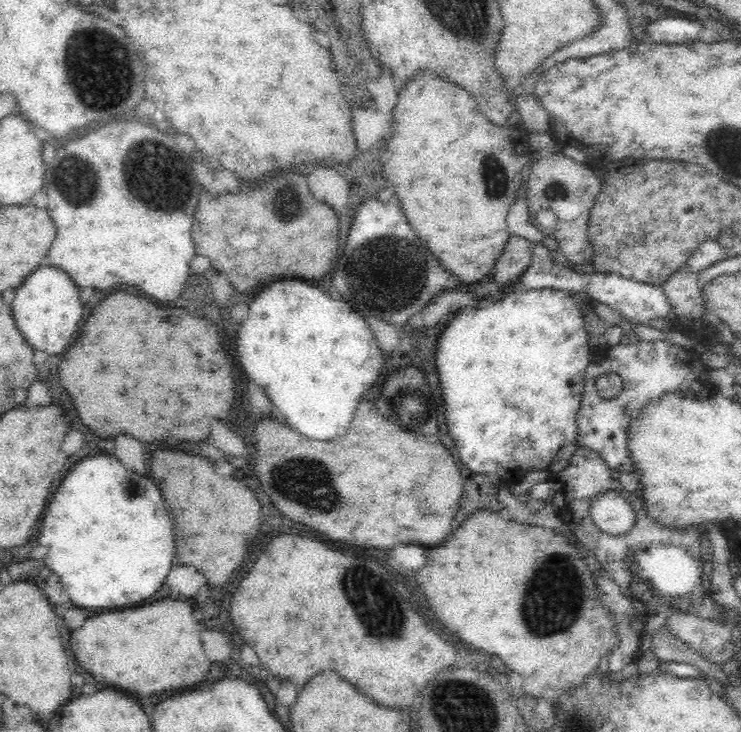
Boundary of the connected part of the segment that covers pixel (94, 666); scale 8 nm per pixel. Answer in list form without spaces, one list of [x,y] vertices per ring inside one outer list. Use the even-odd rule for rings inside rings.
[[[164,598],[164,600],[156,600],[140,608],[128,608],[120,612],[102,612],[92,618],[86,618],[84,626],[72,632],[70,644],[72,644],[72,650],[78,662],[86,670],[102,676],[102,680],[108,686],[118,686],[124,692],[144,698],[144,696],[152,696],[162,690],[190,688],[208,676],[210,662],[202,650],[200,632],[202,632],[202,626],[194,622],[192,608],[188,602]]]

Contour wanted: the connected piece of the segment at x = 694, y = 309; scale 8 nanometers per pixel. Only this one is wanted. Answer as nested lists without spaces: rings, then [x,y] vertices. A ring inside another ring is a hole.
[[[687,263],[682,264],[664,282],[663,289],[668,297],[673,317],[699,316],[704,305],[703,293],[698,288],[697,273],[690,272]]]

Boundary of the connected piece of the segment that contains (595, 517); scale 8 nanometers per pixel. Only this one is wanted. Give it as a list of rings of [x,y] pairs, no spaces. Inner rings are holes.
[[[613,490],[590,498],[590,519],[604,534],[627,535],[636,524],[636,513],[626,499]]]

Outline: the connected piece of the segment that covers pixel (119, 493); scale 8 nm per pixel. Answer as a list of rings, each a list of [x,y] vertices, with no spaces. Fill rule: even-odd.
[[[96,452],[72,466],[56,488],[40,524],[40,546],[48,550],[46,566],[60,576],[60,584],[74,606],[90,610],[122,608],[148,600],[162,588],[174,558],[174,522],[152,478],[126,470],[112,454]]]

